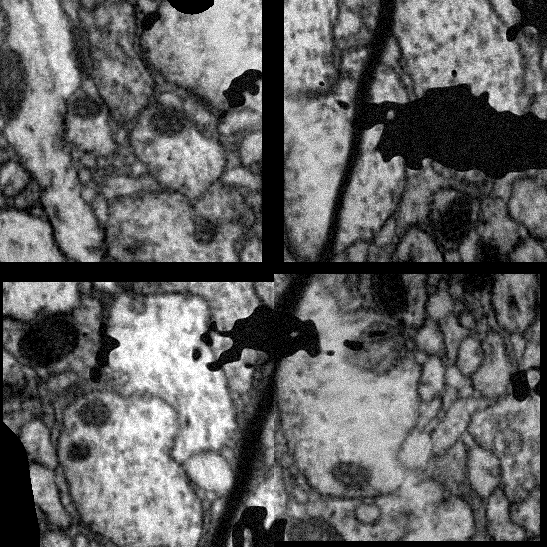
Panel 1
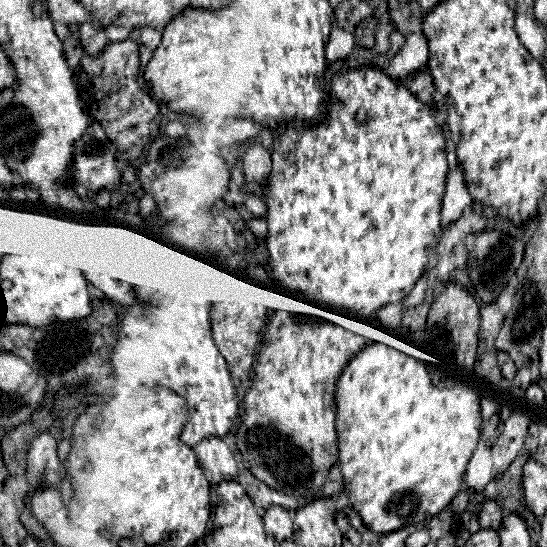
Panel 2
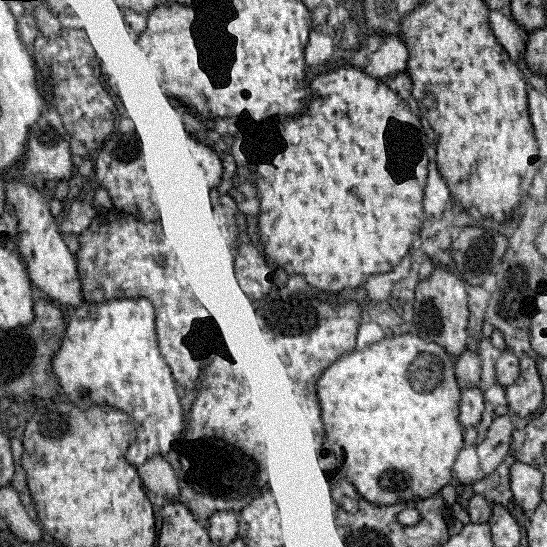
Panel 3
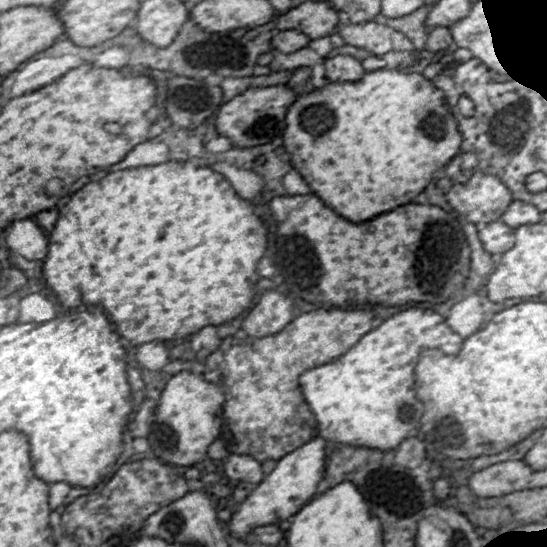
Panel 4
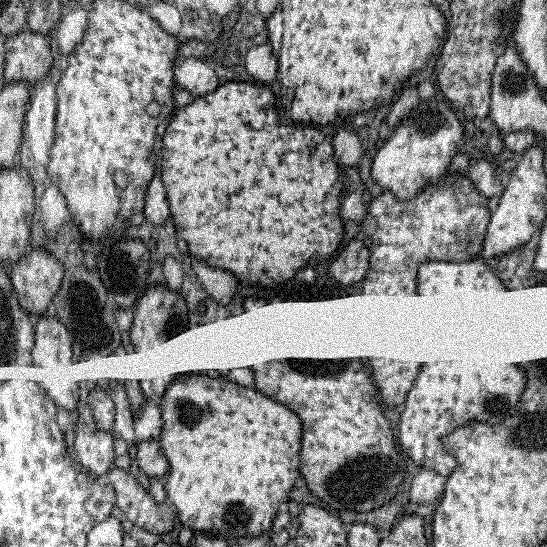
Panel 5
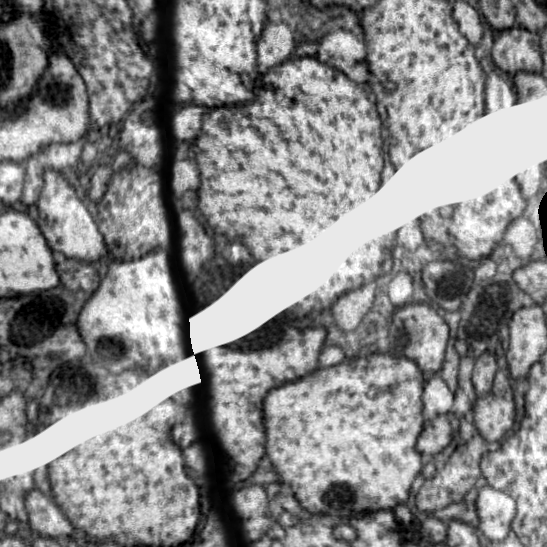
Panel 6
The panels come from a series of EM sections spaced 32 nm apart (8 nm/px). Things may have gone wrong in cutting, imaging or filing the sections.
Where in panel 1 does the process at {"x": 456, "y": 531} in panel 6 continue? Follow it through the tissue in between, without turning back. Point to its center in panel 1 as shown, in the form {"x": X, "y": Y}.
{"x": 457, "y": 516}

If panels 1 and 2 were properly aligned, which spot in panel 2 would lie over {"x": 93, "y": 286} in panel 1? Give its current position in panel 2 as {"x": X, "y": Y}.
{"x": 106, "y": 296}

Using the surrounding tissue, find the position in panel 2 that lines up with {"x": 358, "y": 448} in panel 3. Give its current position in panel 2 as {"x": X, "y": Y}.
{"x": 368, "y": 469}

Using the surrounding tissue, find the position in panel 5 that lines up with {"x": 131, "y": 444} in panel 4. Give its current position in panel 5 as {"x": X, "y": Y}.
{"x": 422, "y": 80}

